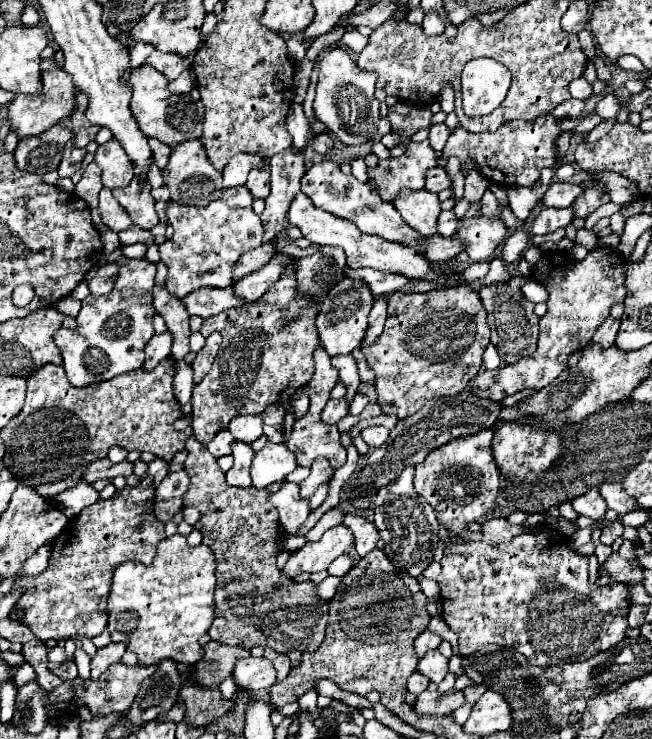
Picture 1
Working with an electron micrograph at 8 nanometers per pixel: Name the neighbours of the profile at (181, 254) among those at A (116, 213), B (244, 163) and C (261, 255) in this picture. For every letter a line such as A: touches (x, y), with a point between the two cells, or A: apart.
A: apart
B: touches (234, 187)
C: touches (239, 259)

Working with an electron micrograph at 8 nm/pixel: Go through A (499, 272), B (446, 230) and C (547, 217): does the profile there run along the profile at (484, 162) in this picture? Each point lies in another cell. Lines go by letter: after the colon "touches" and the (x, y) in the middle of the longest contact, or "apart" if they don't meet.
A: apart
B: apart
C: apart

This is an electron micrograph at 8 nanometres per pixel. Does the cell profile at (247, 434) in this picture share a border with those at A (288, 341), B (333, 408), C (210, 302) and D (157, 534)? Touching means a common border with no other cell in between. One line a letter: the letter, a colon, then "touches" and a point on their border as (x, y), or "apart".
A: touches (241, 414)
B: apart
C: apart
D: apart

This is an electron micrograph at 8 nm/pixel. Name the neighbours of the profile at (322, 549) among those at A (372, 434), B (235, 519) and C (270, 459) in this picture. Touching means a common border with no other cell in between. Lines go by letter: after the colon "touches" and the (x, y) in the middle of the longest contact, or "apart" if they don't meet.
A: apart
B: touches (284, 575)
C: apart

